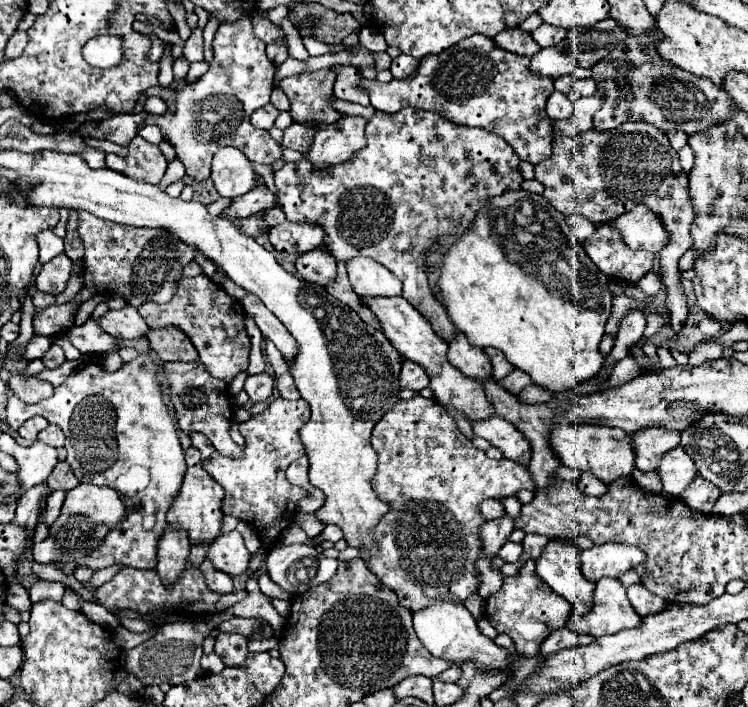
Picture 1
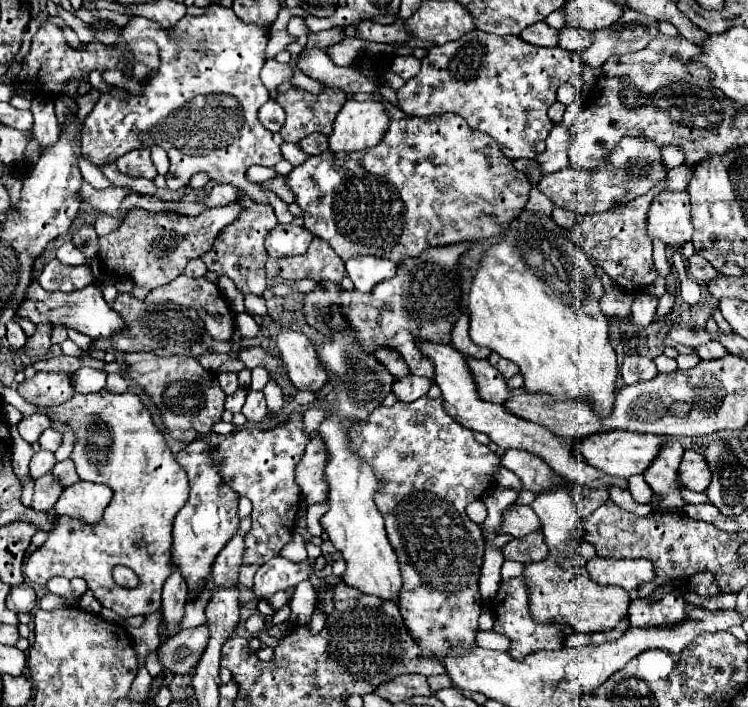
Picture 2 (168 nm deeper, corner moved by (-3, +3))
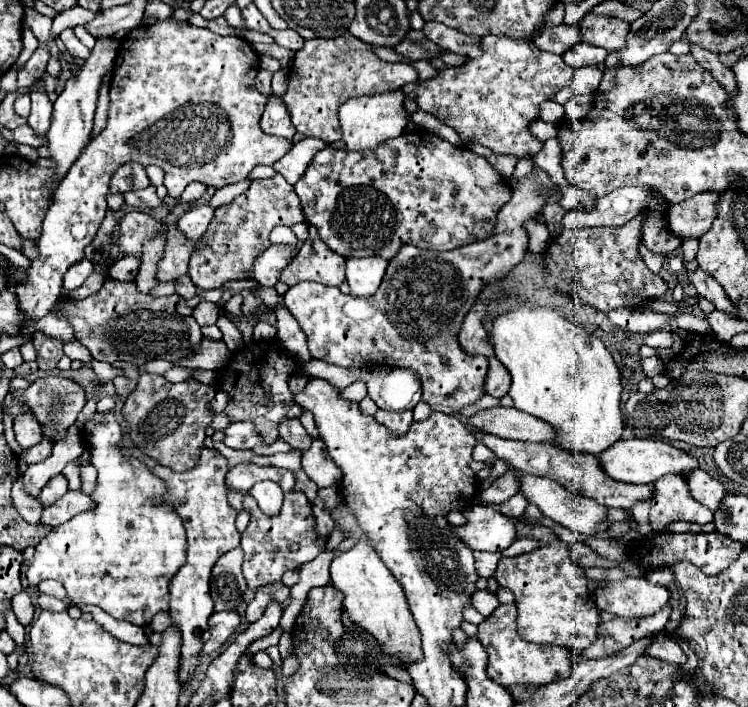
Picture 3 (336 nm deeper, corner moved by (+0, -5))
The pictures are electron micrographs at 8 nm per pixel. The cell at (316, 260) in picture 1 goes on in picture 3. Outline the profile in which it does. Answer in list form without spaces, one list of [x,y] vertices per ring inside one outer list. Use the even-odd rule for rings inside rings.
[[[310,225],[308,239],[300,247],[294,261],[282,271],[280,281],[290,287],[300,281],[316,281],[322,285],[338,287],[344,283],[344,265],[346,259],[328,249],[320,241],[316,227]]]

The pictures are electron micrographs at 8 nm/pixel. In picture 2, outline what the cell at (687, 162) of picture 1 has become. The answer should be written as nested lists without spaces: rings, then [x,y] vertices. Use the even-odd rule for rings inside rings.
[[[683,165],[667,171],[665,181],[657,183],[649,193],[633,199],[627,203],[627,209],[623,213],[615,213],[613,209],[603,211],[603,213],[589,213],[581,215],[579,221],[569,229],[569,237],[583,249],[587,255],[591,255],[597,265],[611,277],[613,283],[627,291],[643,291],[649,287],[659,275],[653,267],[653,247],[651,247],[651,237],[647,235],[647,213],[653,203],[653,199],[663,193],[663,191],[687,191],[691,173],[683,169]]]

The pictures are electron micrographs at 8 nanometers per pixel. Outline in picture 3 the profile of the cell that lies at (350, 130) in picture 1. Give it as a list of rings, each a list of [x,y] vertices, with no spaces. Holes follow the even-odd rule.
[[[402,91],[350,99],[340,107],[338,115],[340,115],[340,127],[342,127],[342,143],[344,143],[344,149],[348,151],[364,151],[364,149],[374,151],[384,141],[398,137],[408,123]]]

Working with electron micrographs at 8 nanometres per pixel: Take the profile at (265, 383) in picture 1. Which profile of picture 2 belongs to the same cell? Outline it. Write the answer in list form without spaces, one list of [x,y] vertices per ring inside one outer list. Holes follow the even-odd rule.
[[[251,391],[251,393],[247,395],[247,401],[245,401],[241,413],[247,417],[247,421],[251,421],[251,423],[261,423],[261,421],[265,419],[265,413],[267,413],[263,393],[261,393],[261,391]]]

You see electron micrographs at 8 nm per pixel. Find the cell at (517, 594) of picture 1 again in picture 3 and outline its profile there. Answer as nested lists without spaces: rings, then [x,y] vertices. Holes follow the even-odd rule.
[[[514,603],[500,605],[482,625],[478,625],[478,641],[488,653],[488,675],[498,681],[500,685],[546,685],[556,679],[564,679],[572,675],[574,669],[574,659],[572,651],[556,645],[538,645],[538,643],[528,643],[518,635],[516,627],[516,615],[518,609]],[[568,659],[568,665],[562,663]]]

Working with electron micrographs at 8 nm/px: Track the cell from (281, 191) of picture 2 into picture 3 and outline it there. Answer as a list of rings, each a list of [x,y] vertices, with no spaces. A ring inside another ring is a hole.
[[[276,175],[272,179],[252,181],[248,191],[238,195],[232,203],[216,209],[214,219],[208,225],[204,235],[214,237],[210,247],[198,249],[190,259],[188,275],[196,287],[216,289],[228,281],[250,279],[252,265],[260,253],[270,247],[268,235],[276,225],[294,225],[304,221],[304,211],[300,209],[300,199],[294,193],[294,187],[282,177]]]

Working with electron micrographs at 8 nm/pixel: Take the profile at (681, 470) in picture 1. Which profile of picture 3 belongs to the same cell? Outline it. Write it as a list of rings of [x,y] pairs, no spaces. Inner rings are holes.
[[[694,469],[688,477],[688,487],[690,487],[690,493],[696,501],[700,501],[702,505],[706,505],[708,509],[716,509],[720,505],[720,499],[726,495],[726,489],[720,481],[712,479],[706,471],[702,469]]]

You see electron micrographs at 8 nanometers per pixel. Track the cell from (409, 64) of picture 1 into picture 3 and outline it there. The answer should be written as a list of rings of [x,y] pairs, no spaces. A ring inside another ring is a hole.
[[[344,33],[334,39],[308,39],[300,51],[296,51],[294,65],[288,77],[288,91],[284,93],[284,105],[290,113],[292,125],[302,137],[316,137],[324,143],[338,141],[340,123],[338,107],[360,95],[380,95],[396,91],[408,83],[416,83],[418,73],[408,63],[386,63],[378,59],[370,45]]]

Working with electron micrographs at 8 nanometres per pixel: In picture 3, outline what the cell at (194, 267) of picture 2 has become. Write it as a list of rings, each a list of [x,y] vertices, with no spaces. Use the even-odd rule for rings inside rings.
[[[182,275],[176,281],[176,293],[184,299],[192,299],[196,295],[196,285],[192,285],[192,279],[188,275]]]

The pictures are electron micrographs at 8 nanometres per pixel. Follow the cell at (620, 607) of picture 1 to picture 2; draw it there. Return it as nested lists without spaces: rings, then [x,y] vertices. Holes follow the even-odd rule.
[[[565,541],[563,545],[559,545],[559,549],[551,549],[547,559],[525,563],[523,577],[527,579],[529,587],[531,617],[537,623],[571,625],[579,633],[613,629],[627,615],[629,593],[623,593],[623,589],[607,589],[595,585],[591,577],[587,577],[585,559],[579,553],[575,555],[575,547],[579,547],[579,543]]]

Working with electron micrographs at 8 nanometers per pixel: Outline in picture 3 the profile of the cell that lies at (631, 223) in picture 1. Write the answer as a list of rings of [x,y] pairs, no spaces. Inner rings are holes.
[[[700,193],[680,205],[670,205],[666,211],[666,231],[680,241],[702,237],[716,217],[716,197],[716,193]]]

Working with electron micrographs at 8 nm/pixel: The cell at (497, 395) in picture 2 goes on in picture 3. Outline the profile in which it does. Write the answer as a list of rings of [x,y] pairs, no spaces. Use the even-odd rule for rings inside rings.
[[[534,167],[532,173],[512,181],[512,199],[500,209],[496,231],[488,239],[442,253],[404,245],[398,251],[398,255],[390,261],[388,273],[380,289],[372,297],[344,295],[338,287],[326,287],[314,281],[292,285],[284,295],[284,303],[288,311],[294,315],[294,319],[298,321],[300,329],[306,333],[312,357],[334,363],[338,367],[390,365],[390,367],[412,369],[414,373],[418,373],[422,383],[422,401],[426,401],[432,407],[432,411],[460,415],[462,409],[480,401],[484,397],[488,359],[466,355],[458,345],[458,329],[466,313],[472,309],[480,289],[486,283],[500,279],[516,263],[522,261],[524,251],[528,247],[528,233],[524,229],[524,223],[536,219],[542,213],[548,191],[554,187],[556,183],[552,181],[550,173],[546,173],[540,167]]]

